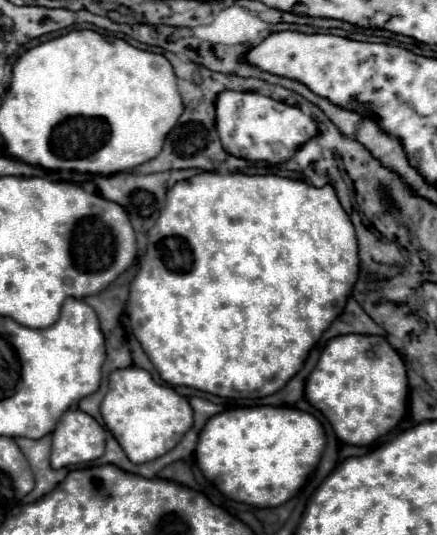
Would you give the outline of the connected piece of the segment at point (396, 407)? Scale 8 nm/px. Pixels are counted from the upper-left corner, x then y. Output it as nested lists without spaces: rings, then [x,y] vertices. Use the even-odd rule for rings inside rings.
[[[334,337],[324,347],[314,371],[306,381],[306,401],[330,421],[340,441],[348,445],[371,446],[386,435],[406,411],[406,367],[384,337]]]

